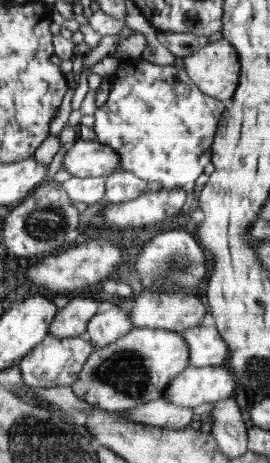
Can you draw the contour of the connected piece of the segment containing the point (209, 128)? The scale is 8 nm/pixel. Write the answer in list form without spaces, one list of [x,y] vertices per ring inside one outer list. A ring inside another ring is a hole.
[[[122,60],[109,76],[109,81],[109,98],[103,106],[96,108],[93,116],[97,141],[113,148],[121,160],[123,171],[133,172],[145,180],[149,187],[171,190],[195,182],[211,162],[211,144],[224,114],[223,103],[200,92],[185,68],[179,68],[175,64],[155,66],[149,61],[127,63]]]

